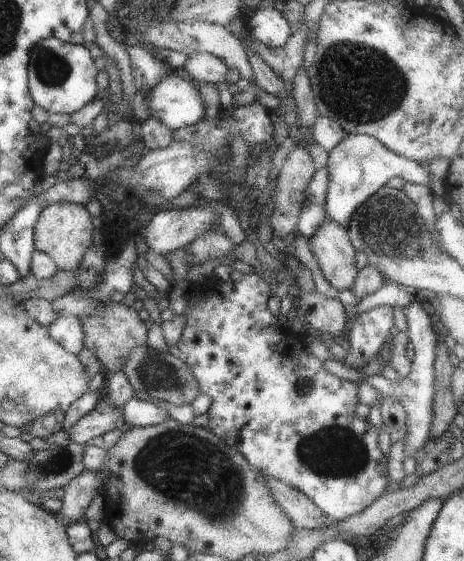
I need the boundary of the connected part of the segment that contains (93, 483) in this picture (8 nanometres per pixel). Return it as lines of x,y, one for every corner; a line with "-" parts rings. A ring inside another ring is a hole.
99,471
80,473
65,486
65,496
61,498
63,507
55,513
65,525
71,525
84,520
94,496
103,493
103,480

